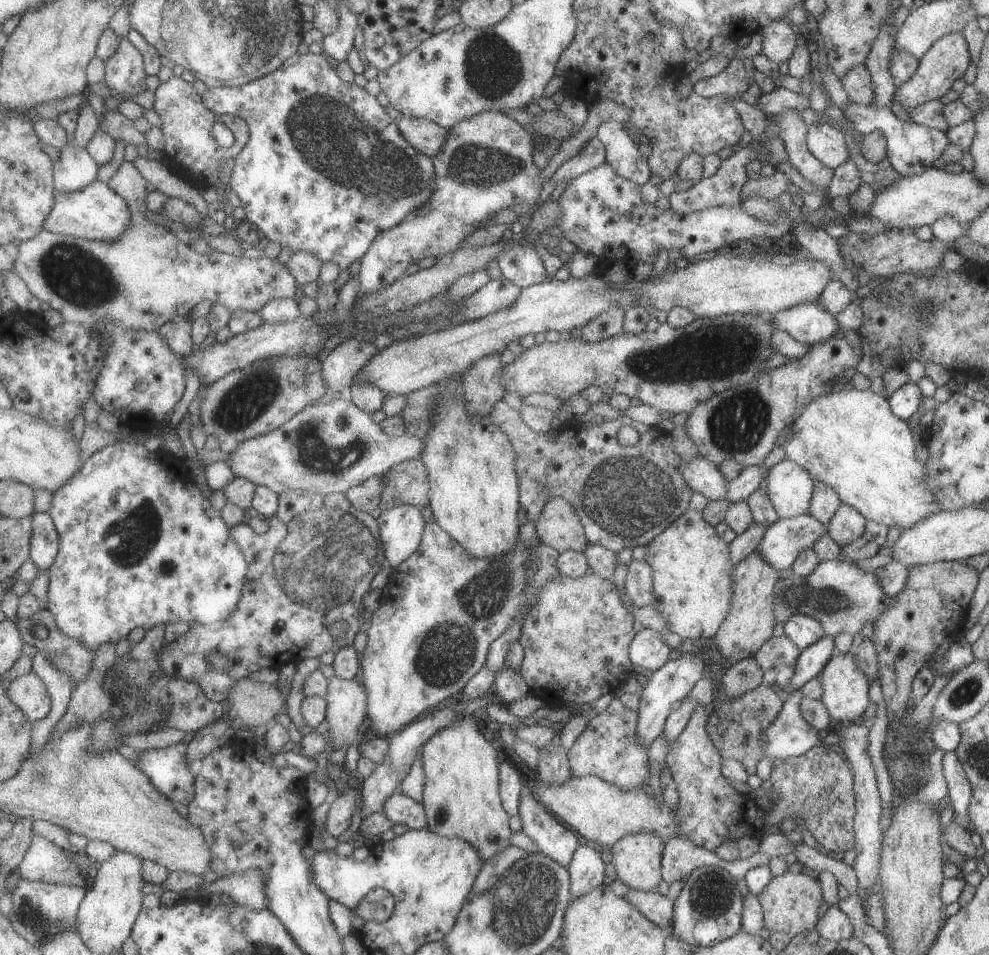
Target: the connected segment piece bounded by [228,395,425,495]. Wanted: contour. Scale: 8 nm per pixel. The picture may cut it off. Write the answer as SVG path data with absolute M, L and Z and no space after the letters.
M336 396L327 403L307 406L278 430L241 444L241 448L228 456L228 464L236 477L247 478L256 487L267 486L279 495L298 489L321 495L346 494L351 488L386 473L405 460L419 458L425 450L425 440L419 440L408 433L399 437L389 436L371 417L371 414L358 408L349 396Z

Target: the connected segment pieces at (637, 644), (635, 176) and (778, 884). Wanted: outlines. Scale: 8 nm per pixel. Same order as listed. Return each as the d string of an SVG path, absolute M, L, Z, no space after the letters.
M643 629L631 638L627 658L635 666L655 671L668 662L671 650L659 632Z
M606 119L597 127L596 138L603 144L606 164L615 170L617 176L631 180L639 187L648 182L651 174L646 158L641 156L623 124Z
M804 871L783 872L778 876L772 876L771 880L757 896L759 900L763 926L768 933L785 932L790 937L809 932L817 923L817 910L822 902L822 892L819 882L811 878Z

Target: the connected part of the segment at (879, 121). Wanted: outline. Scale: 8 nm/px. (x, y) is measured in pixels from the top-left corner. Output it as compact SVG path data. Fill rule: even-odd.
M847 104L840 109L847 121L850 121L853 129L862 135L869 134L871 131L879 130L886 140L886 160L897 175L900 176L917 176L923 170L928 170L934 166L941 152L945 150L945 146L949 143L945 132L941 130L914 124L913 122L899 120L895 118L885 106Z

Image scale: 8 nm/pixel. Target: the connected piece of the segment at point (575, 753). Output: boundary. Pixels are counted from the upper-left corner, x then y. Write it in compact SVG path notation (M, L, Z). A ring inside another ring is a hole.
M614 698L609 706L587 721L585 730L577 736L567 752L571 777L597 776L603 782L609 782L621 789L637 790L649 782L647 769L647 748L641 746L637 738L638 710L625 708Z

